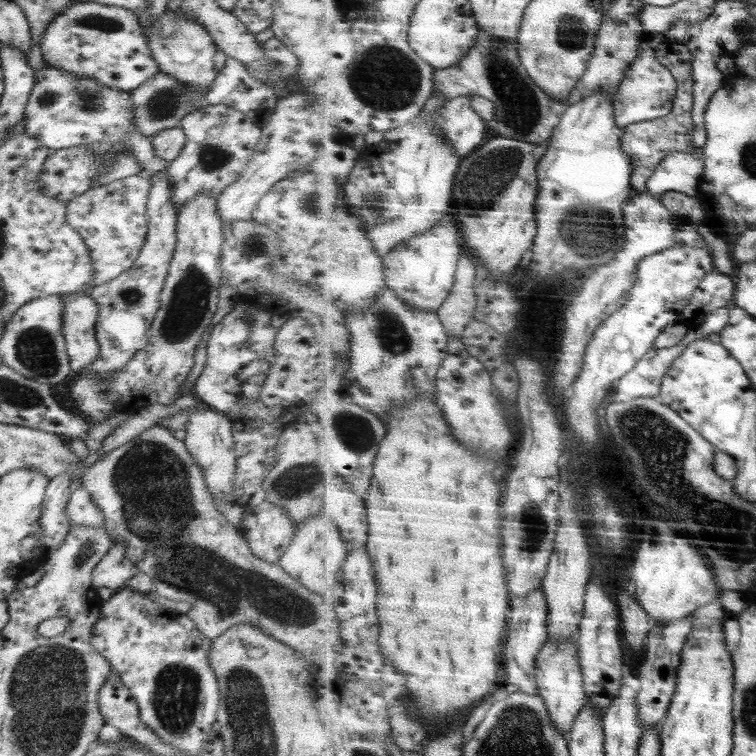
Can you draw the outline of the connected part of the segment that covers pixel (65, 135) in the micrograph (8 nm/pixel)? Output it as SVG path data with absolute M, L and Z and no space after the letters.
M48 65L33 76L35 83L23 118L24 134L30 139L40 141L40 144L52 151L78 145L92 145L98 141L120 143L138 161L141 166L140 174L144 178L151 178L153 174L167 169L169 162L155 155L151 142L140 136L136 128L131 91L110 88L92 78L78 78Z

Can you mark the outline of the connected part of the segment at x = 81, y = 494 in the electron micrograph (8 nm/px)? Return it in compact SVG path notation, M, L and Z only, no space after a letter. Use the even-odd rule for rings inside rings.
M82 486L71 494L66 512L71 526L98 528L104 525L104 515L94 504L92 493L88 493Z

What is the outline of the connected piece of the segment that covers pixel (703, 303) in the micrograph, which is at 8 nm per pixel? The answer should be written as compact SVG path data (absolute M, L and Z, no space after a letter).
M718 269L703 278L695 298L685 308L679 323L688 325L690 330L701 327L715 310L733 307L738 291L738 283L728 273Z

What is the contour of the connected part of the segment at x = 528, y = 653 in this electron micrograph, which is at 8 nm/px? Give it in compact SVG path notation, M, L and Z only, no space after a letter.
M543 586L528 596L516 596L512 601L512 621L502 655L506 660L507 683L517 684L519 690L528 694L541 694L537 681L537 661L540 651L549 640L550 611Z

